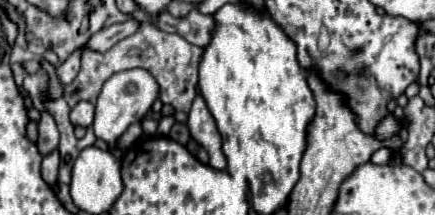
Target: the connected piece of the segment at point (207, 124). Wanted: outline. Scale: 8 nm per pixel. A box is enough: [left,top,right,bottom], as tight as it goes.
[187,95,227,169]

